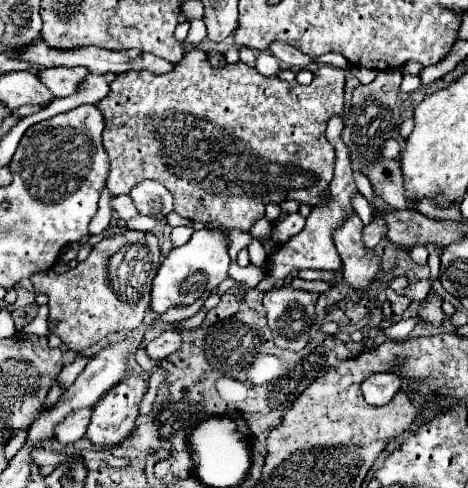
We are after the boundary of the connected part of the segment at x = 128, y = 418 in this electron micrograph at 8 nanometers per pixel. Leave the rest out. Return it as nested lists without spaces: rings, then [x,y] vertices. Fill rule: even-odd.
[[[138,375],[128,377],[114,385],[94,407],[90,427],[88,427],[88,437],[94,445],[98,447],[116,447],[118,443],[126,441],[130,437],[130,429],[134,427],[134,421],[138,417],[138,405],[146,393],[146,381]]]

